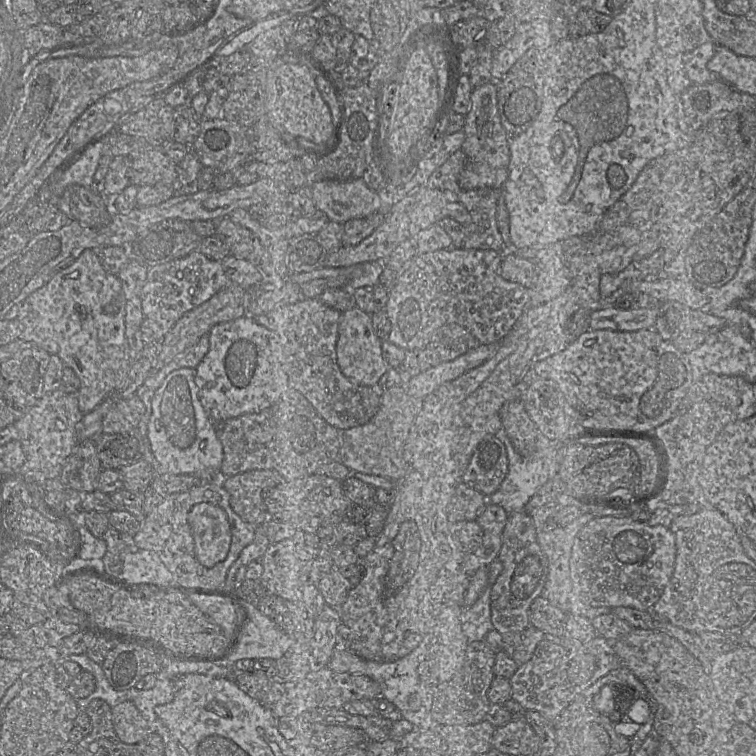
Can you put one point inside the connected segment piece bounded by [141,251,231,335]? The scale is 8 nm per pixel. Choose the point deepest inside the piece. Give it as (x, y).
(174, 288)

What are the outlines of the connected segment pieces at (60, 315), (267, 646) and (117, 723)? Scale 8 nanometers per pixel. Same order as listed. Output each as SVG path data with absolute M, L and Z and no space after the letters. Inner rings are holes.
M86 249L76 260L74 260L68 267L56 273L51 280L41 288L32 292L26 299L29 304L29 312L21 322L24 325L23 332L20 338L27 342L33 342L50 355L57 355L63 362L65 367L70 367L80 381L78 391L78 408L83 414L92 412L98 405L100 405L109 395L114 391L119 391L126 381L129 372L133 365L131 358L131 350L126 339L125 334L125 315L126 315L126 300L122 288L122 283L118 276L108 273L102 266L99 254L96 250Z
M239 600L243 617L234 644L222 663L233 665L240 659L270 658L279 660L297 641L282 631L255 604Z
M132 702L119 703L111 711L113 728L123 743L135 744L151 732L146 720Z

